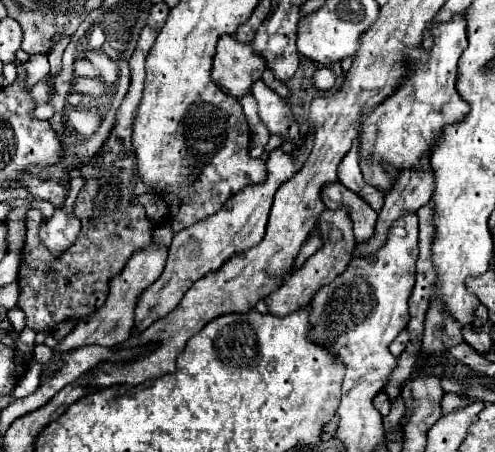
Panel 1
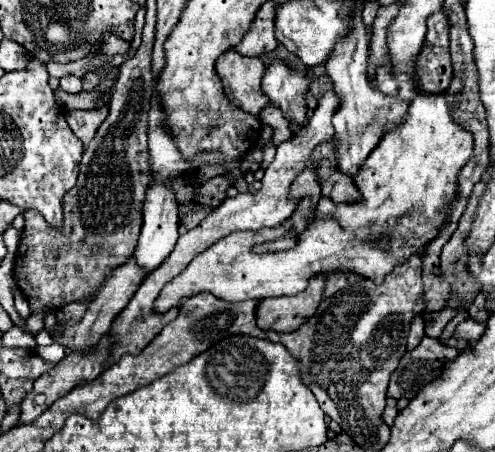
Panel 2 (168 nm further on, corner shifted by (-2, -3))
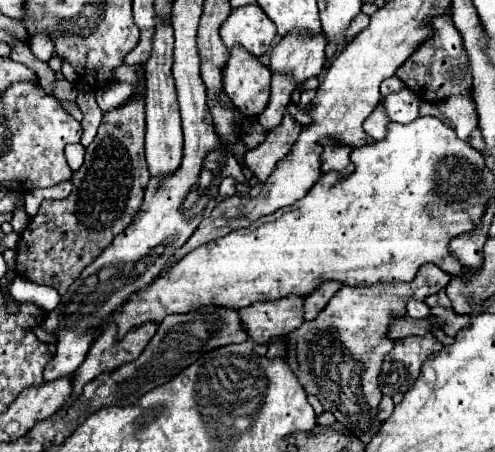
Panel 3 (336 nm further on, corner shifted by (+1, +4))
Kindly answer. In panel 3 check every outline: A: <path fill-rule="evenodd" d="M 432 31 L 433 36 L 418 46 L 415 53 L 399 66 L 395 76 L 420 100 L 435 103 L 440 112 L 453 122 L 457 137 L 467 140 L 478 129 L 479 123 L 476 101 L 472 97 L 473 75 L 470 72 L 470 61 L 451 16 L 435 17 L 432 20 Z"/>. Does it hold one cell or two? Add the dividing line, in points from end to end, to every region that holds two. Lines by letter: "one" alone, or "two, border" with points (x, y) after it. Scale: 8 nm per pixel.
A: two, border (471, 92), (450, 95), (444, 101), (435, 103)

